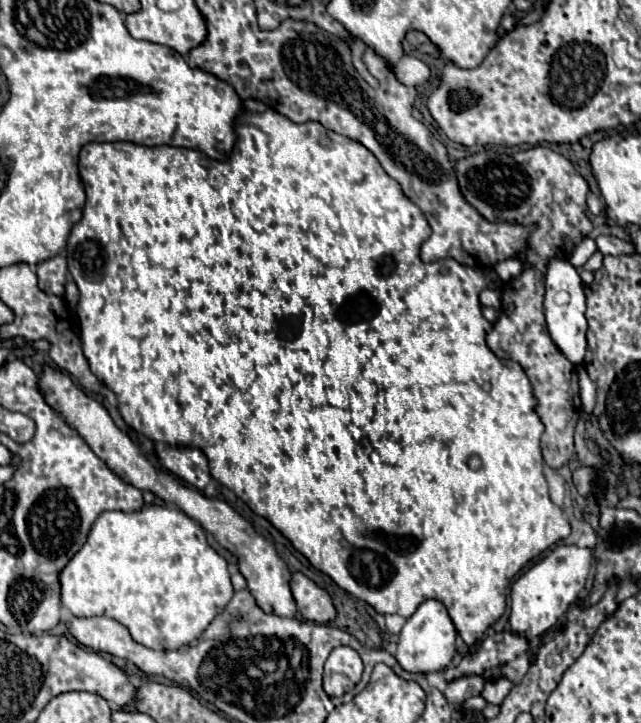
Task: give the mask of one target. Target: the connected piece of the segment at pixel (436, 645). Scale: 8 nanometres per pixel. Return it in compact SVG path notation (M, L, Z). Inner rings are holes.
M427 599L417 607L417 611L407 619L405 627L401 629L395 659L409 673L443 671L455 655L455 633L455 625L447 615L445 605L435 599Z

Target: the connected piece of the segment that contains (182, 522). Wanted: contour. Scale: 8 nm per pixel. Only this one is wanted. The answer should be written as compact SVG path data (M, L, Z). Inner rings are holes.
M151 505L135 513L105 511L93 523L85 545L59 573L61 605L77 617L105 615L123 623L131 637L151 649L179 649L197 639L233 597L227 561L207 543L205 531L177 507Z

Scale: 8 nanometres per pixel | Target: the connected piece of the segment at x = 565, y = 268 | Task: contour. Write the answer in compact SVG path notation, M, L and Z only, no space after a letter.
M551 259L551 263L547 263L545 317L547 317L547 329L549 329L549 335L555 343L555 347L559 347L559 351L563 351L563 355L567 355L567 359L571 359L571 363L575 363L575 367L583 365L585 351L587 351L583 281L581 281L577 269L567 259Z

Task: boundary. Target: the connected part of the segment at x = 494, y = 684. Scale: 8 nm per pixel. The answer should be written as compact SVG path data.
M495 679L495 681L487 681L485 683L485 689L481 693L481 697L487 701L487 703L493 703L493 705L501 705L505 695L511 691L511 681L507 679Z

